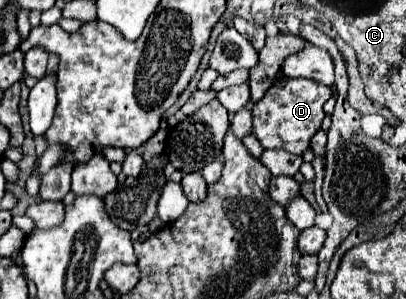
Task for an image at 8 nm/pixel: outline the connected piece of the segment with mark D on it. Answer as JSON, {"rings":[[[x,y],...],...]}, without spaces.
{"rings":[[[306,78],[276,80],[260,102],[252,106],[252,134],[260,140],[262,148],[282,148],[290,154],[302,156],[310,148],[310,138],[320,130],[324,120],[324,102],[332,96],[328,86],[318,86]]]}

